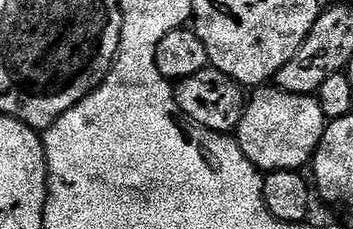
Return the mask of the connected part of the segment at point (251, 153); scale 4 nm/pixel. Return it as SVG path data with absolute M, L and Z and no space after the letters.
M260 87L253 93L256 94L247 98L244 114L234 134L246 159L261 171L303 170L316 154L326 124L324 112L315 96L287 93L285 89L275 87Z

